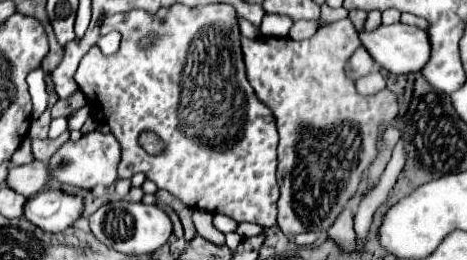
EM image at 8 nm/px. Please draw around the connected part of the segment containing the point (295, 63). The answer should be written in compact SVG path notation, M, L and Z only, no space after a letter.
M350 19L336 21L314 33L312 39L292 41L290 37L242 37L242 53L248 81L260 101L274 113L280 145L278 145L278 225L292 237L302 231L328 231L340 211L354 197L358 183L370 163L376 159L376 141L380 131L398 115L398 99L384 89L372 97L360 97L354 83L346 77L346 59L360 47L360 39Z

